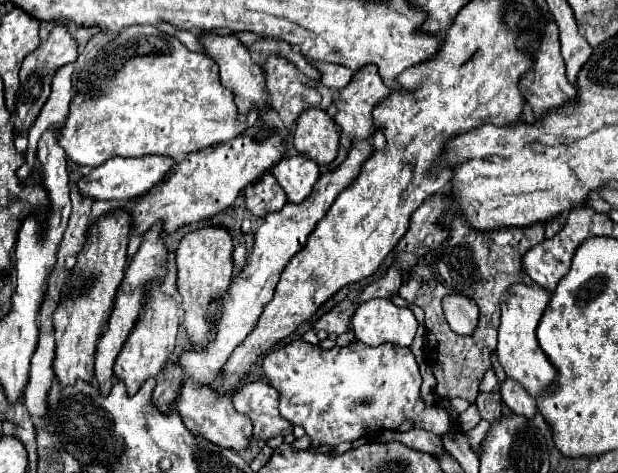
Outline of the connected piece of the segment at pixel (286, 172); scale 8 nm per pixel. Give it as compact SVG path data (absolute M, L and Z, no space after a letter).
M302 154L282 158L270 172L286 192L288 202L294 204L300 204L304 198L308 198L320 176L318 164L310 158L304 158Z

